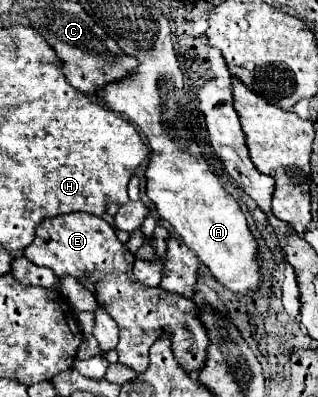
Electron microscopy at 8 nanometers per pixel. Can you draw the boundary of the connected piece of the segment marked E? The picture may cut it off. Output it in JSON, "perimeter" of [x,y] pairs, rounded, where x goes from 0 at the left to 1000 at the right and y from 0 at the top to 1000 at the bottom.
{"perimeter":[[[226,534],[226,539],[189,539],[170,549],[145,549],[113,569],[113,599],[107,610],[75,630],[75,645],[113,665],[113,670],[145,670],[157,680],[170,680],[170,690],[182,700],[195,695],[233,695],[264,725],[277,725],[296,751],[308,756],[308,771],[321,781],[333,781],[352,806],[371,816],[377,826],[377,861],[365,872],[371,887],[371,907],[409,927],[421,927],[428,937],[459,937],[465,932],[465,877],[503,851],[503,846],[528,846],[541,861],[541,892],[560,907],[560,917],[597,942],[610,947],[616,937],[635,932],[635,922],[648,917],[648,897],[654,897],[654,872],[660,872],[660,851],[654,851],[654,831],[642,826],[642,811],[629,806],[629,776],[610,756],[591,756],[566,741],[528,736],[509,720],[459,720],[440,705],[421,700],[421,640],[365,599],[358,574],[327,559],[321,549],[296,544],[296,539],[270,539],[270,534]]]}

